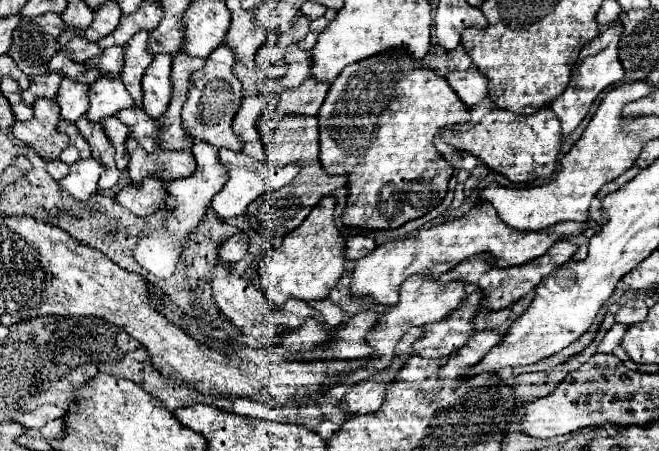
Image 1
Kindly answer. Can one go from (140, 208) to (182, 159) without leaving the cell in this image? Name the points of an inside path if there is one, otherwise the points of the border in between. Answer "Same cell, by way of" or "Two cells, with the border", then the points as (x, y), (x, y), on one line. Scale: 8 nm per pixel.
Two cells, with the border (132, 183), (134, 186), (139, 186), (143, 183), (143, 179), (153, 175), (167, 182)

